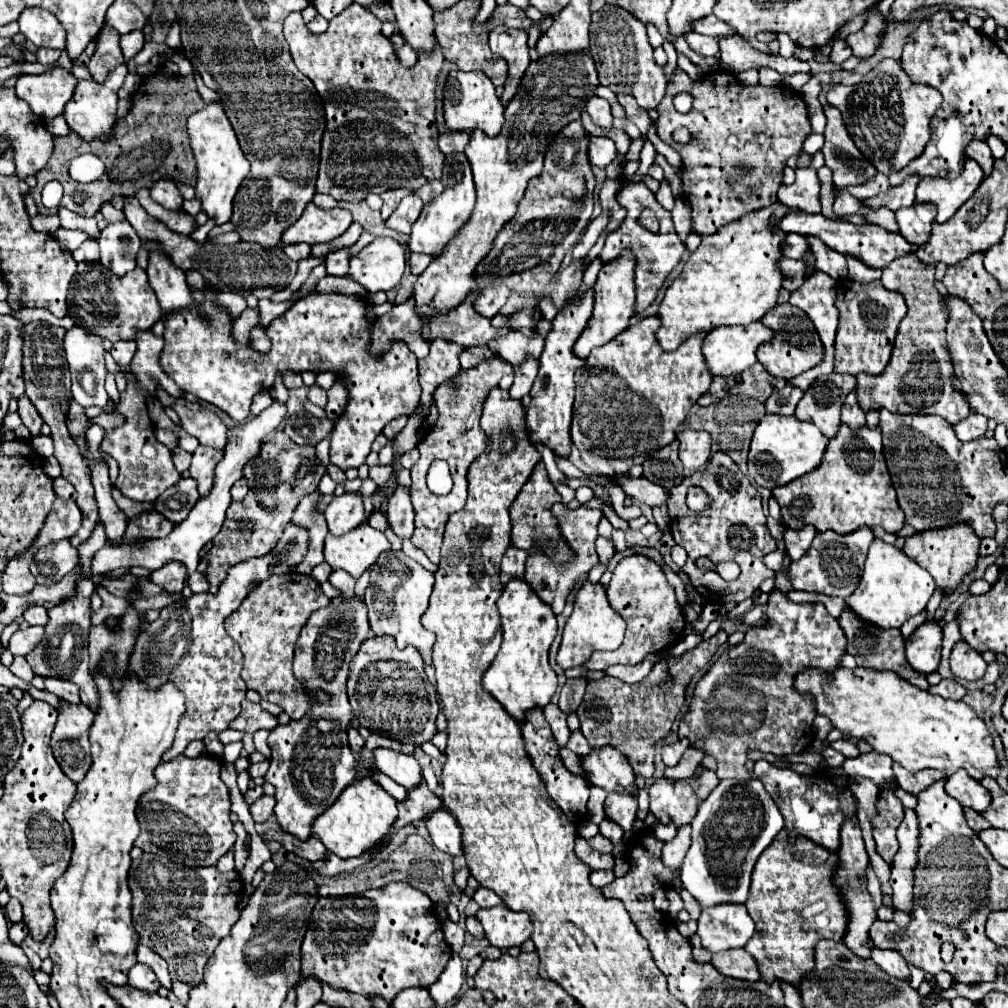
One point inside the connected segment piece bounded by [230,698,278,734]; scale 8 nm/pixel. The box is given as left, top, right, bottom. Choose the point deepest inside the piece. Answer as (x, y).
(253, 717)

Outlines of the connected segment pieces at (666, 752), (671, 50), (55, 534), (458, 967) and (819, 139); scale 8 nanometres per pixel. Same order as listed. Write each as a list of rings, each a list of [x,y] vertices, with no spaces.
[[[678,740],[676,744],[668,744],[668,746],[662,746],[662,760],[666,766],[676,766],[684,754],[684,750],[688,748],[688,742],[686,740]]]
[[[668,40],[664,41],[662,47],[664,48],[664,50],[667,54],[667,57],[668,57],[667,64],[663,68],[663,70],[664,70],[667,81],[670,81],[671,77],[677,67],[678,54],[677,54],[677,51],[676,51],[674,45]]]
[[[58,498],[46,516],[46,522],[38,534],[38,540],[48,544],[60,538],[70,538],[80,524],[82,524],[82,514],[76,502]]]
[[[452,953],[446,967],[449,968],[444,969],[440,975],[440,980],[434,986],[430,986],[430,996],[434,998],[434,1002],[438,1006],[456,998],[456,994],[458,994],[462,982],[464,982],[464,970],[462,970],[462,962],[460,962],[458,953]]]
[[[812,132],[812,134],[808,135],[803,142],[802,152],[806,152],[806,154],[810,154],[810,156],[814,156],[820,148],[824,146],[824,136],[822,134],[816,134],[816,132]]]

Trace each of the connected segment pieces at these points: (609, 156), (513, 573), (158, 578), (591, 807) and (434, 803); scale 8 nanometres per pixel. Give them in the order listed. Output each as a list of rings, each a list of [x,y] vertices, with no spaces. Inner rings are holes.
[[[602,136],[602,138],[590,138],[590,144],[588,144],[588,160],[592,166],[598,166],[598,168],[606,168],[614,158],[618,156],[616,152],[616,146],[610,138]]]
[[[508,548],[508,552],[502,558],[502,568],[500,568],[500,582],[502,582],[502,586],[506,586],[514,578],[524,578],[526,556],[528,554],[524,550]]]
[[[168,562],[162,570],[150,574],[150,582],[158,584],[168,592],[174,592],[184,588],[184,576],[186,576],[186,568],[180,562]]]
[[[591,786],[590,797],[587,802],[587,818],[594,824],[600,824],[604,820],[604,800],[607,793],[602,788],[597,786]]]
[[[422,782],[422,786],[418,786],[418,790],[408,792],[406,802],[398,804],[400,816],[398,816],[398,822],[394,824],[392,832],[400,830],[402,826],[412,824],[416,820],[426,820],[430,814],[434,814],[436,810],[442,810],[442,808],[444,808],[442,800],[426,788],[426,782]]]

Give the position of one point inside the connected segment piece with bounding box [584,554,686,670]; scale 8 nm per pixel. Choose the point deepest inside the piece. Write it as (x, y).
(639, 590)

